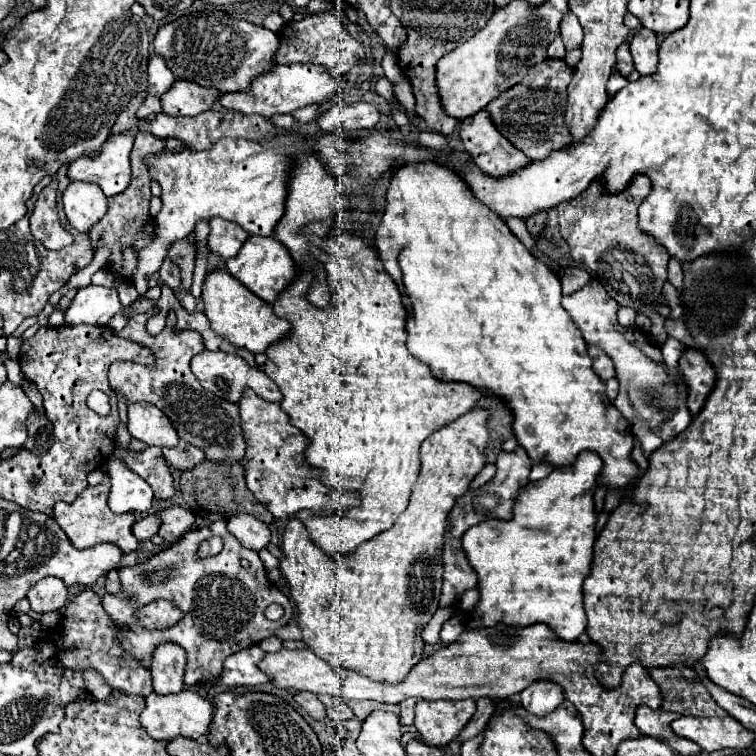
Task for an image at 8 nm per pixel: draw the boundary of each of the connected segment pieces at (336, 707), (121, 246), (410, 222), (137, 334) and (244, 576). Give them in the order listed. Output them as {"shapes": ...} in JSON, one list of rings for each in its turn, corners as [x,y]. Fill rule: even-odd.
{"shapes":[[[[318,695],[318,699],[324,703],[326,711],[328,711],[328,717],[336,723],[342,723],[342,721],[348,721],[354,717],[352,709],[342,701],[342,699],[336,699],[336,697],[330,697],[330,695]]],[[[138,133],[136,141],[134,141],[134,149],[130,153],[130,163],[132,163],[132,183],[114,197],[108,197],[108,211],[104,215],[104,219],[100,219],[100,223],[96,223],[96,227],[92,227],[90,231],[90,241],[92,247],[108,247],[112,251],[110,259],[108,259],[108,267],[124,277],[130,279],[138,261],[138,251],[146,245],[152,243],[154,239],[154,221],[148,213],[148,205],[150,205],[150,175],[148,175],[148,167],[144,165],[142,157],[150,155],[150,153],[158,153],[164,149],[164,141],[150,135],[150,133]]],[[[436,163],[400,167],[386,191],[386,211],[374,247],[408,309],[408,349],[430,365],[434,379],[468,383],[500,397],[514,415],[512,431],[518,445],[526,449],[534,463],[564,467],[572,465],[582,451],[598,453],[604,461],[598,485],[622,489],[624,497],[630,497],[630,489],[640,475],[630,457],[634,435],[624,415],[606,397],[606,385],[592,369],[588,345],[560,305],[558,275],[528,253],[508,225],[472,195],[460,175]]],[[[150,309],[148,313],[132,315],[128,325],[120,333],[116,333],[122,339],[130,339],[134,343],[148,347],[154,353],[156,363],[152,367],[148,367],[148,365],[130,364],[125,361],[113,362],[108,369],[110,387],[120,391],[126,397],[126,403],[146,401],[146,403],[156,405],[172,421],[174,429],[178,431],[178,437],[200,447],[208,459],[222,461],[228,457],[234,461],[242,461],[246,443],[244,443],[244,437],[240,431],[238,407],[234,403],[222,401],[216,395],[208,393],[190,371],[190,359],[204,349],[200,333],[190,331],[190,329],[176,331],[176,327],[174,327],[176,315],[174,315],[174,311],[170,311],[166,317],[164,331],[160,335],[152,337],[146,331],[146,321],[156,313],[158,313],[158,309]]],[[[224,521],[204,527],[204,529],[188,531],[178,543],[166,547],[164,551],[154,555],[144,565],[120,569],[120,583],[122,583],[122,591],[118,595],[106,593],[102,599],[104,611],[108,613],[108,617],[112,619],[116,629],[134,625],[134,611],[140,605],[156,601],[156,599],[174,601],[184,611],[184,619],[176,627],[152,633],[152,635],[160,635],[158,639],[162,639],[162,641],[134,641],[134,627],[130,627],[130,631],[126,635],[118,635],[118,643],[138,663],[142,663],[144,669],[150,669],[152,653],[160,643],[176,643],[176,645],[184,647],[184,651],[186,651],[184,683],[186,685],[216,681],[222,673],[222,663],[226,657],[274,635],[274,631],[278,627],[286,625],[294,615],[290,599],[282,591],[274,589],[274,585],[268,581],[266,569],[264,569],[258,553],[242,547],[226,531]],[[210,535],[220,535],[224,539],[224,549],[216,557],[196,559],[196,549],[198,549],[200,541],[208,539]],[[240,559],[250,559],[250,567],[246,567],[246,569],[240,567]],[[160,569],[168,569],[168,577],[164,577],[162,583],[152,583],[152,589],[144,589],[144,575],[156,573]],[[270,603],[278,603],[284,607],[282,619],[268,621],[264,617],[264,609]]]]}

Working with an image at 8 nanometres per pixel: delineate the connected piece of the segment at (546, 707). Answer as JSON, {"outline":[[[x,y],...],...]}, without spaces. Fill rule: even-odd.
{"outline":[[[530,685],[520,693],[520,703],[529,712],[545,716],[554,711],[564,701],[564,691],[560,685]]]}

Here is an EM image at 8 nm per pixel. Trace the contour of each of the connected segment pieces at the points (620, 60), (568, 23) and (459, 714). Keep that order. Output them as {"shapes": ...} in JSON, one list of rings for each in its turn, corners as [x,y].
{"shapes":[[[[622,43],[618,47],[618,51],[616,51],[616,67],[624,77],[628,77],[634,71],[634,63],[632,63],[632,55],[628,51],[628,43]]],[[[574,13],[564,15],[564,19],[560,21],[560,35],[562,35],[562,41],[564,41],[568,51],[580,47],[580,43],[582,43],[582,27],[580,27],[580,21],[576,19]]],[[[472,699],[464,701],[418,701],[414,725],[432,747],[444,747],[460,735],[476,711]]]]}

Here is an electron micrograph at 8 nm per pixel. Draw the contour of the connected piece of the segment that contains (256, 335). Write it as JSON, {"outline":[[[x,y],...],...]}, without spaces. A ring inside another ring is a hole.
{"outline":[[[210,271],[206,275],[202,301],[204,313],[210,319],[212,329],[230,343],[244,347],[252,353],[264,353],[272,343],[278,343],[290,331],[290,323],[286,319],[280,319],[270,303],[264,303],[260,297],[252,295],[252,291],[248,291],[238,279],[234,279],[226,271]]]}

